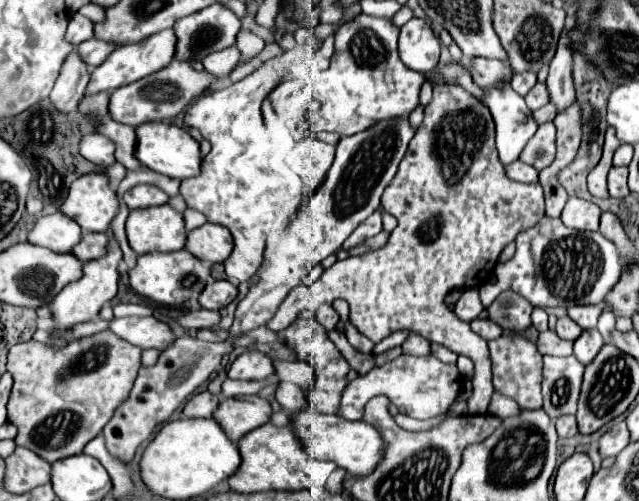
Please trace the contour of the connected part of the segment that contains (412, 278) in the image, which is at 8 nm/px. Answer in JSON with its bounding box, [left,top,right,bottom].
[267,84,545,414]

